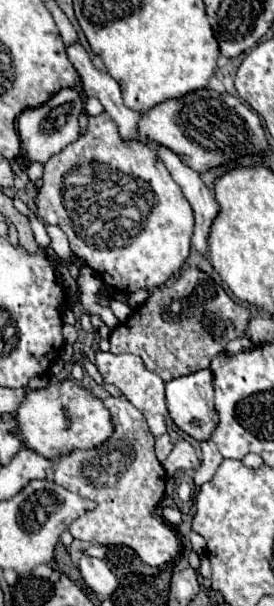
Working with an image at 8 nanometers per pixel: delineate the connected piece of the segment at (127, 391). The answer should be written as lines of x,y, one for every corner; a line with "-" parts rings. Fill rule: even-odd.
98,351
94,357
94,365
98,367
98,373
102,375
104,383
112,383
116,385
124,397
144,413
150,429
154,435
158,435
158,395
164,395
164,381
156,375
146,371
144,363
138,355
124,353
112,355
112,353
102,353

